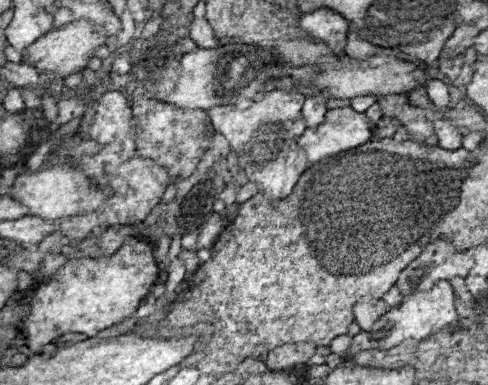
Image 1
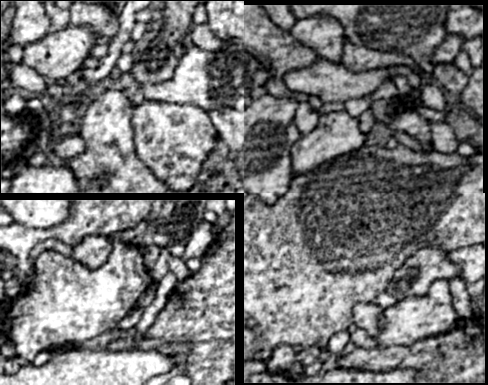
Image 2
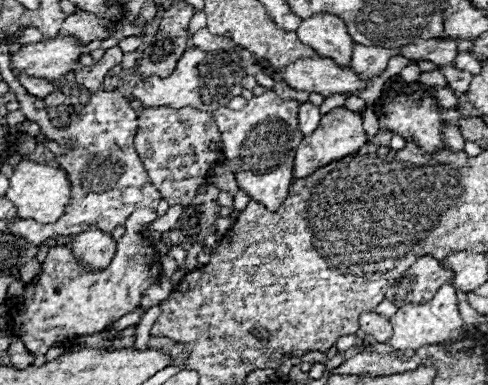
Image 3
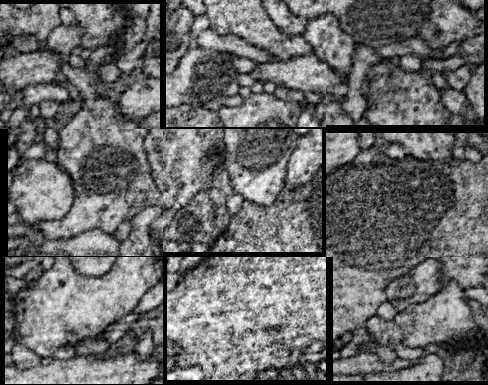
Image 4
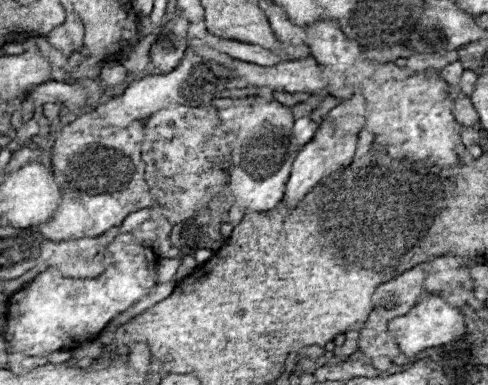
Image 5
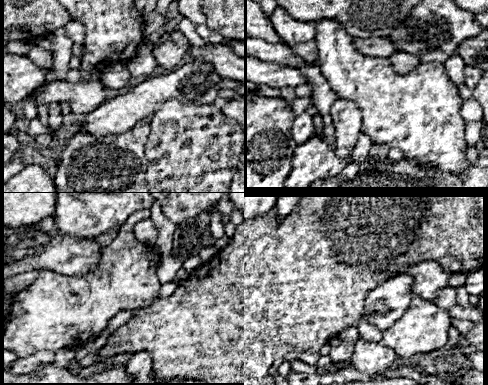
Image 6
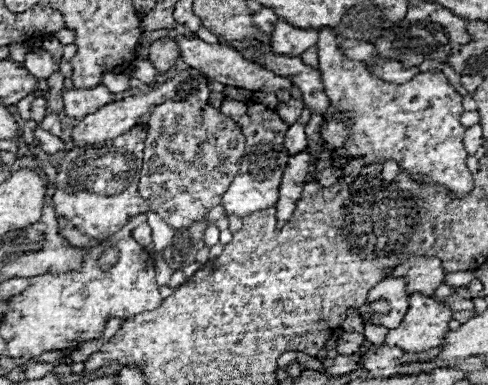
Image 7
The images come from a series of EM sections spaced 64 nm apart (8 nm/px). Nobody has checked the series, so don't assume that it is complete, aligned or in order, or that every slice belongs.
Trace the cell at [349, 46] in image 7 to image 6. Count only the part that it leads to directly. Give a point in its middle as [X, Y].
[372, 47]

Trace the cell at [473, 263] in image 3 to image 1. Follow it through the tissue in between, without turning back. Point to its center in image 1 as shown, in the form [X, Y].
[487, 258]

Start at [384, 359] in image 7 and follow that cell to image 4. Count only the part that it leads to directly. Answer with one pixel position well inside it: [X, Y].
[386, 333]

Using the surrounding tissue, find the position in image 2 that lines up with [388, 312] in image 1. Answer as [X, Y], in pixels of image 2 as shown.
[384, 310]

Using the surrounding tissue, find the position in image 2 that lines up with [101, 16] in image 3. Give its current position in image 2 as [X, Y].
[102, 16]

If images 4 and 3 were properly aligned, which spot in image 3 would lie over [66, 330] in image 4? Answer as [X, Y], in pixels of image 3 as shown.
[61, 332]

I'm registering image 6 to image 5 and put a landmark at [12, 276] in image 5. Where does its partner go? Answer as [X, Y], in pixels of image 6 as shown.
[15, 274]

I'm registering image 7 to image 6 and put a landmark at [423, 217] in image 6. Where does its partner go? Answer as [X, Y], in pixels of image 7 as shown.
[428, 213]

